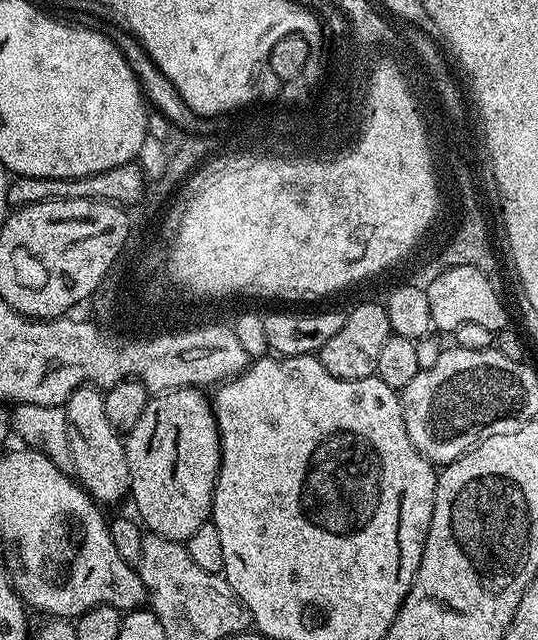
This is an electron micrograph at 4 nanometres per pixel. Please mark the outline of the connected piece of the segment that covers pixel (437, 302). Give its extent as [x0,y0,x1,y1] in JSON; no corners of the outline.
[426,266,507,332]

